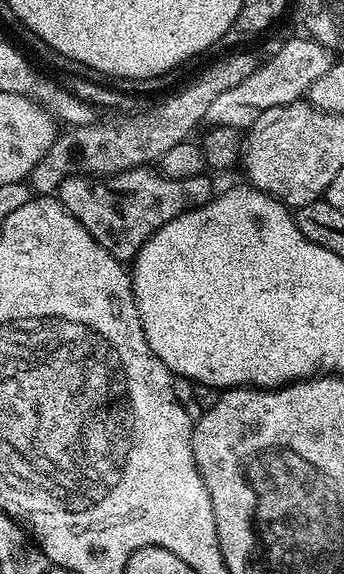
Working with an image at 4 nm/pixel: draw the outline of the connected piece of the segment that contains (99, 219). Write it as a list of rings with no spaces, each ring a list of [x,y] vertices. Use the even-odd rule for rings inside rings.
[[[149,166],[130,168],[127,172],[118,172],[96,182],[80,176],[68,176],[59,189],[61,205],[93,235],[100,248],[122,262],[132,262],[137,257],[137,251],[164,224],[179,214],[203,206],[215,195],[215,187],[208,180],[208,175],[166,180],[160,171],[153,169],[152,172],[151,169]]]

